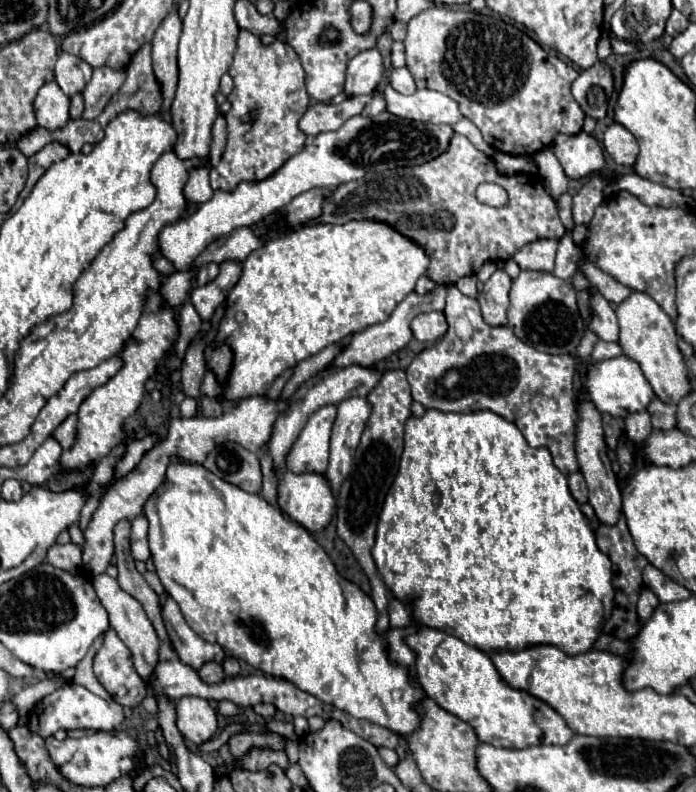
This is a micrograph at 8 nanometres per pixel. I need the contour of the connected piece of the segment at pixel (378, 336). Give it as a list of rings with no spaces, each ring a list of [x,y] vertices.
[[[437,286],[435,290],[431,290],[431,292],[427,292],[427,294],[411,292],[403,302],[399,302],[399,304],[395,306],[395,310],[391,312],[391,316],[389,316],[385,322],[379,322],[379,324],[375,324],[375,326],[365,328],[363,332],[353,334],[351,344],[335,358],[337,366],[345,366],[345,362],[365,362],[365,366],[373,366],[377,360],[383,360],[383,358],[387,358],[389,354],[401,350],[401,348],[413,338],[411,320],[413,320],[417,314],[423,314],[423,312],[443,310],[443,308],[445,308],[445,294],[447,294],[445,286]]]

